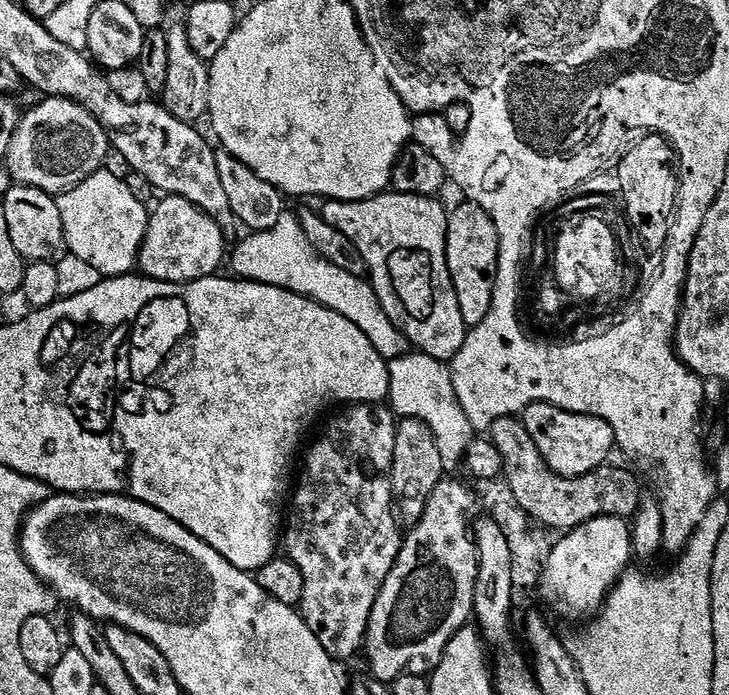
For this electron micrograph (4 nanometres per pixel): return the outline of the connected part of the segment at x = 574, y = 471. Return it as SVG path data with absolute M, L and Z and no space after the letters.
M531 404L524 409L522 419L544 461L560 476L590 474L596 468L605 467L609 463L608 455L614 452L616 436L612 427L597 416L574 414L549 404Z

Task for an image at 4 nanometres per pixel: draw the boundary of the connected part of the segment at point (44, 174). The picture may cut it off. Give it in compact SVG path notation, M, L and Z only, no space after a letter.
M50 96L41 101L33 112L25 111L21 115L20 125L17 126L14 138L10 142L6 167L9 174L16 179L13 181L17 185L63 194L77 188L84 181L89 169L100 170L105 167L104 151L109 151L110 145L102 125L93 123L92 141L88 144L87 156L84 153L83 136L87 134L88 128L80 120L91 121L90 110L61 96Z

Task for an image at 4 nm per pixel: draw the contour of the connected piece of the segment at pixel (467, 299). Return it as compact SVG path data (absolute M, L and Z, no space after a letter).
M463 202L456 209L451 209L448 217L448 269L454 282L454 290L458 298L458 310L462 310L462 318L469 329L477 328L490 314L496 289L498 274L498 258L500 257L500 239L498 230L486 214L484 208L471 202Z

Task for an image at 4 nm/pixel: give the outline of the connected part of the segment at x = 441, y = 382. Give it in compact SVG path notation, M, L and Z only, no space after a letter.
M409 354L388 364L388 400L397 417L412 417L428 424L441 451L445 465L452 466L465 459L466 449L474 439L474 429L456 397L452 374L447 363L432 356Z

